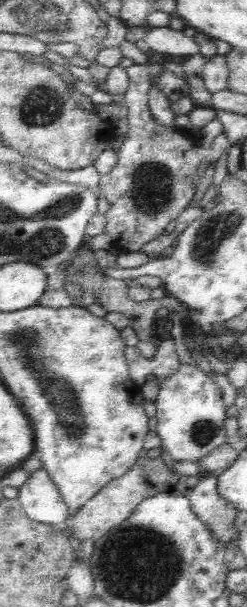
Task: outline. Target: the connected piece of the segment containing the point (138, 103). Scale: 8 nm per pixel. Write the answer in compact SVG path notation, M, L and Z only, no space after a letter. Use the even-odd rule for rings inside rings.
M134 64L127 68L129 87L124 93L123 104L128 109L129 132L118 150L115 167L100 176L97 188L103 198L105 233L112 239L113 247L123 252L139 251L153 239L165 233L167 225L175 221L196 192L195 175L215 163L227 147L227 139L221 133L210 146L203 149L202 139L191 139L183 131L175 131L168 125L155 121L148 103L150 72L148 65Z

